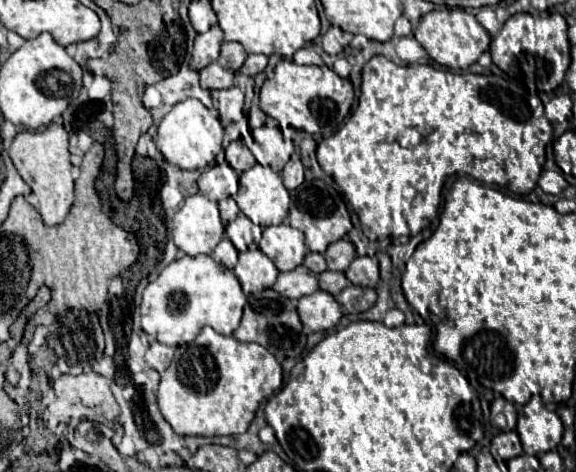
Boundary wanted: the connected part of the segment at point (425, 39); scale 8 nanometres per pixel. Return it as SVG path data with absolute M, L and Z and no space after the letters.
M461 8L453 10L433 10L421 18L421 24L415 30L415 38L427 50L427 54L441 66L453 70L465 70L479 60L483 52L489 50L491 38L487 30L477 22L477 18Z

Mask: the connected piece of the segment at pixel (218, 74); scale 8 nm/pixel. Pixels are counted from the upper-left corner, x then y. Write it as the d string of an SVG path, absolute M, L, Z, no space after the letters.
M217 62L209 64L207 68L203 68L199 72L201 76L201 86L207 90L215 90L215 88L231 88L233 86L233 72L221 68Z

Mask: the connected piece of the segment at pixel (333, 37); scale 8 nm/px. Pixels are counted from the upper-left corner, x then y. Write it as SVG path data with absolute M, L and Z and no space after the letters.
M331 26L329 32L323 36L323 50L325 50L329 56L337 56L337 54L343 52L343 48L347 45L347 41L349 43L352 37L352 34L345 34L341 28Z

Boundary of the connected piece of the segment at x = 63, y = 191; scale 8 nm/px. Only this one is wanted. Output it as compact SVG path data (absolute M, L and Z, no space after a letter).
M49 124L45 130L37 132L23 130L15 136L9 148L9 156L21 178L31 186L31 192L26 200L43 216L43 222L47 226L61 224L73 204L73 176L71 176L73 166L69 162L65 128L61 124Z

